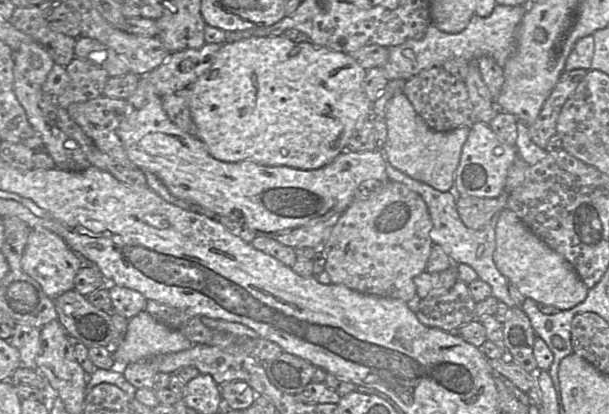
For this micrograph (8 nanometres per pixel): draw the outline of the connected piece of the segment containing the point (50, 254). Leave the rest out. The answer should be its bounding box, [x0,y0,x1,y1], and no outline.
[21,228,83,300]

